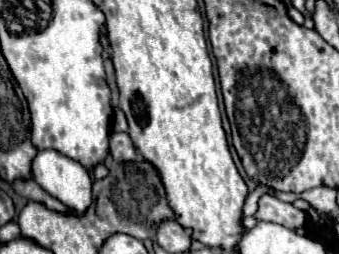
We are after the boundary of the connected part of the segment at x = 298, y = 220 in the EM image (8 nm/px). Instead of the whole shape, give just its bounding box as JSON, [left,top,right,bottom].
[255,193,309,229]

